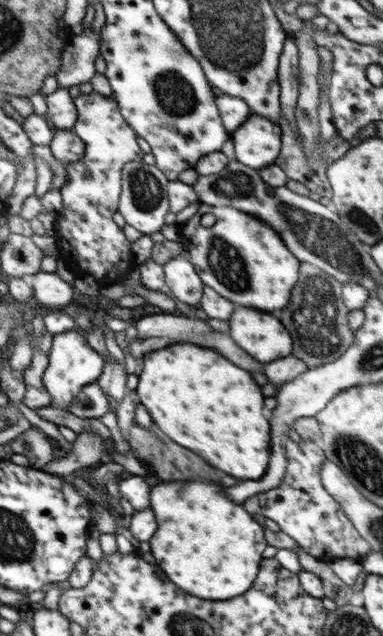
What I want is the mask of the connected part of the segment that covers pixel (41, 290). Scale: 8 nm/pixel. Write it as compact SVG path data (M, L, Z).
M56 272L33 273L33 295L43 305L61 309L69 303L75 302L74 294L76 289L64 279L60 278Z

